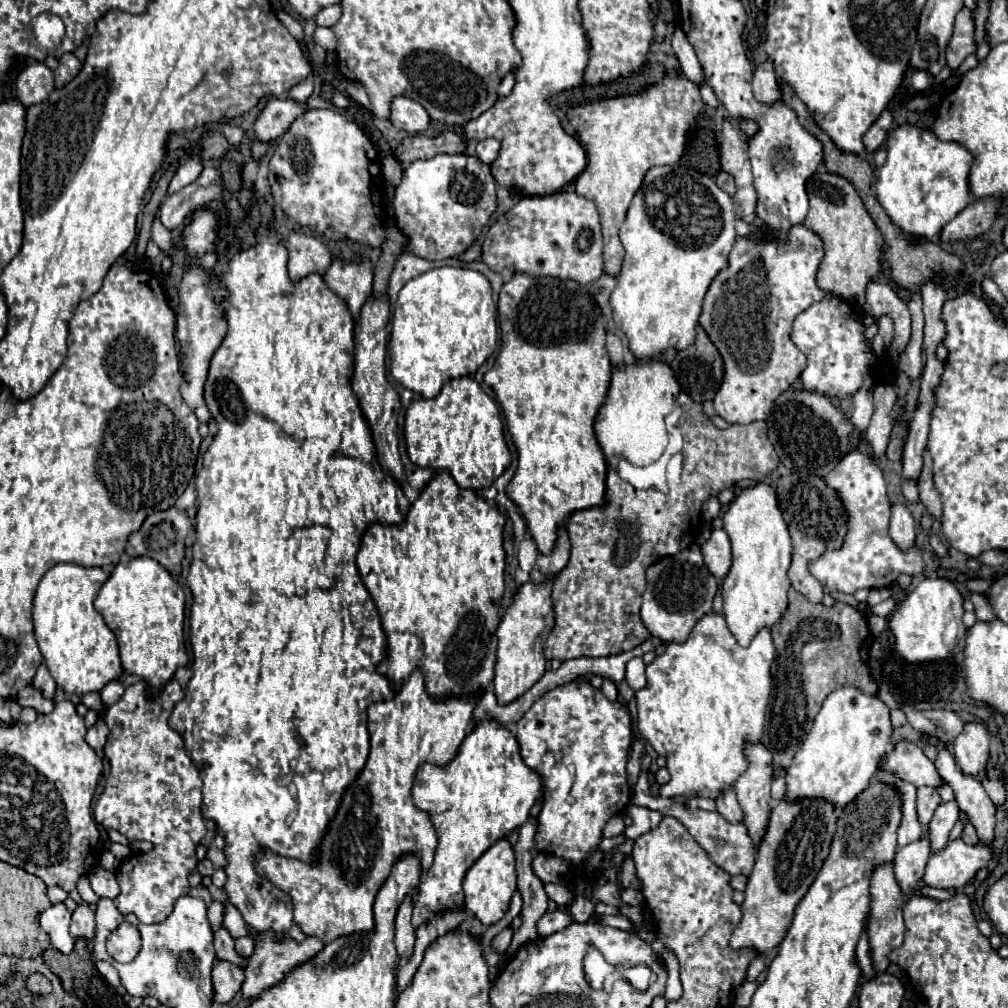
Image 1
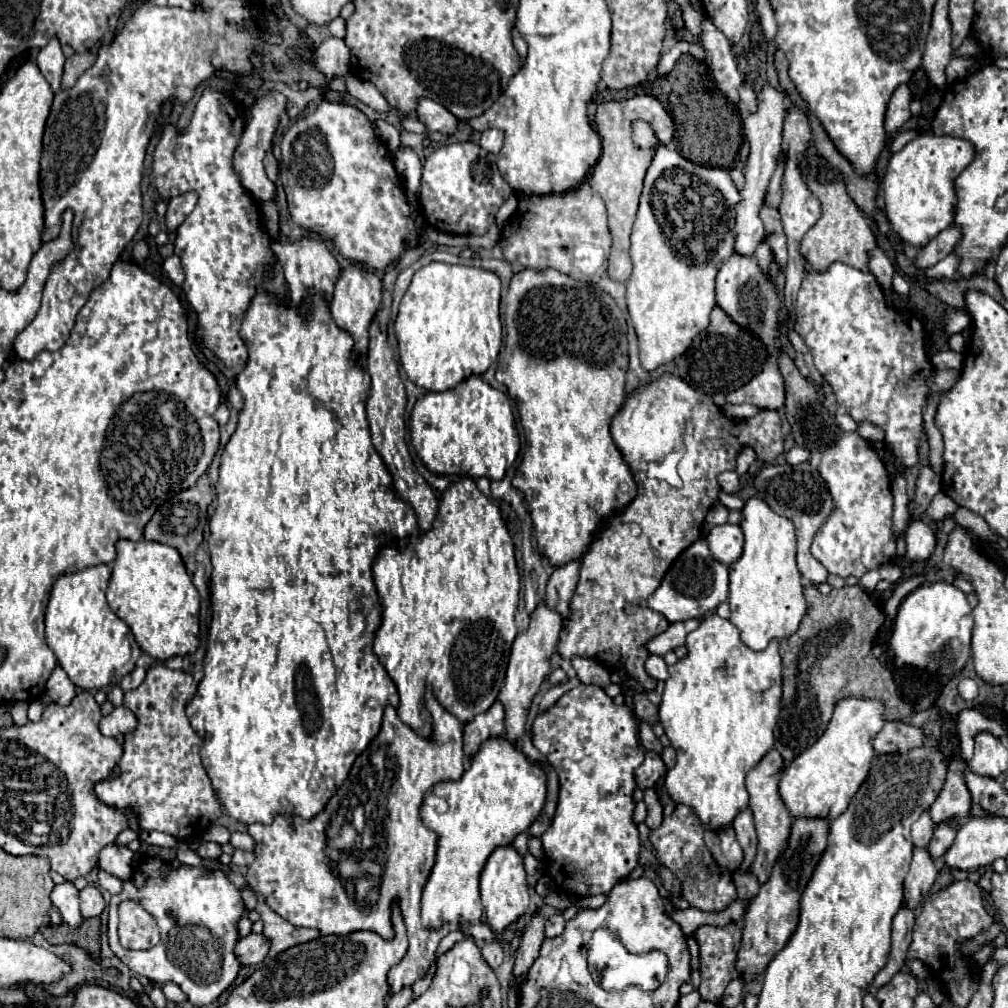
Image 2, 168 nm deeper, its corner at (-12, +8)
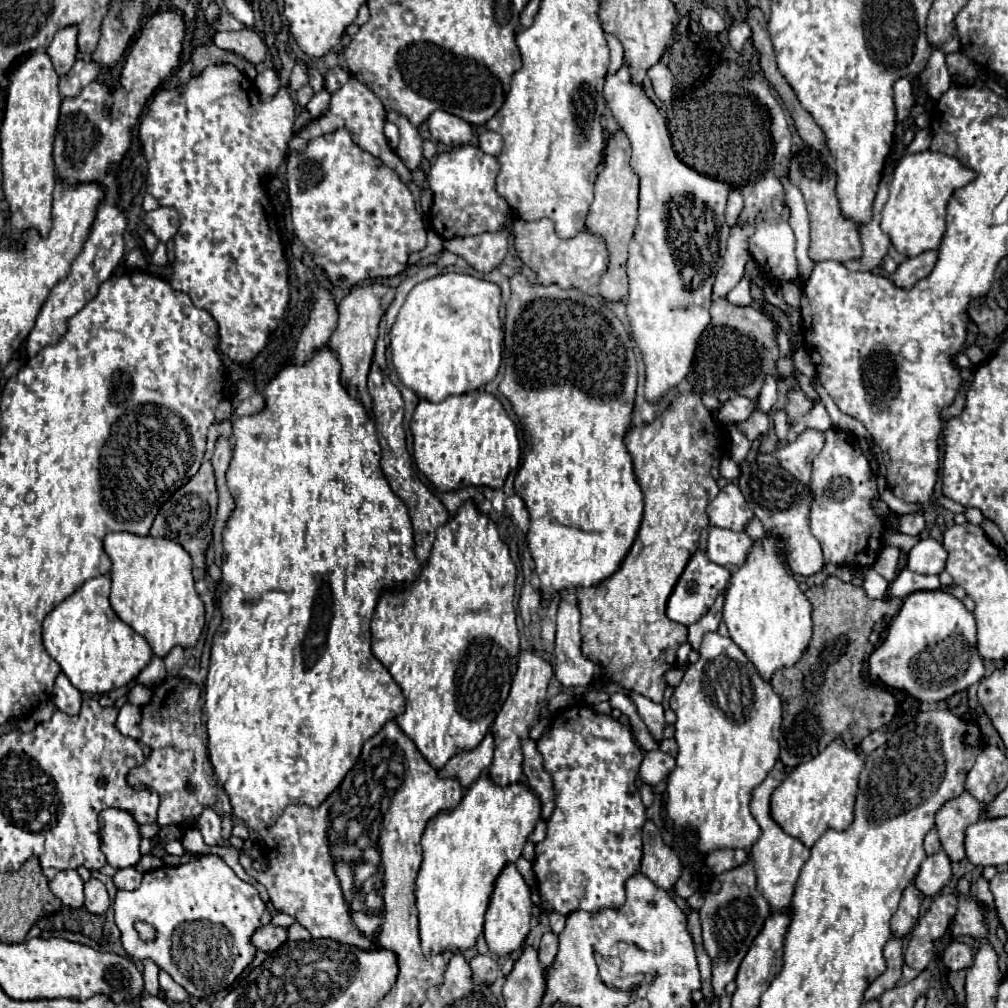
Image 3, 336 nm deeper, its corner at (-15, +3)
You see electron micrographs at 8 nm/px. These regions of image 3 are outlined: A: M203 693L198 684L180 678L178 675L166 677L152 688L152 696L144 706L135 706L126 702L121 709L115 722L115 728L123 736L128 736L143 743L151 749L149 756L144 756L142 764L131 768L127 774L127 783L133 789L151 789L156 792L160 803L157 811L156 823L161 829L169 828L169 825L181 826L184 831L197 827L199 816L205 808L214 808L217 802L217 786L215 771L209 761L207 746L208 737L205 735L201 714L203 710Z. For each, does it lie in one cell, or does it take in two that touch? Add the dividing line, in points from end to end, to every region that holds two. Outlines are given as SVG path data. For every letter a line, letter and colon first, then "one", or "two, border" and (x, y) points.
A: two, border (140, 707), (141, 735), (139, 741)

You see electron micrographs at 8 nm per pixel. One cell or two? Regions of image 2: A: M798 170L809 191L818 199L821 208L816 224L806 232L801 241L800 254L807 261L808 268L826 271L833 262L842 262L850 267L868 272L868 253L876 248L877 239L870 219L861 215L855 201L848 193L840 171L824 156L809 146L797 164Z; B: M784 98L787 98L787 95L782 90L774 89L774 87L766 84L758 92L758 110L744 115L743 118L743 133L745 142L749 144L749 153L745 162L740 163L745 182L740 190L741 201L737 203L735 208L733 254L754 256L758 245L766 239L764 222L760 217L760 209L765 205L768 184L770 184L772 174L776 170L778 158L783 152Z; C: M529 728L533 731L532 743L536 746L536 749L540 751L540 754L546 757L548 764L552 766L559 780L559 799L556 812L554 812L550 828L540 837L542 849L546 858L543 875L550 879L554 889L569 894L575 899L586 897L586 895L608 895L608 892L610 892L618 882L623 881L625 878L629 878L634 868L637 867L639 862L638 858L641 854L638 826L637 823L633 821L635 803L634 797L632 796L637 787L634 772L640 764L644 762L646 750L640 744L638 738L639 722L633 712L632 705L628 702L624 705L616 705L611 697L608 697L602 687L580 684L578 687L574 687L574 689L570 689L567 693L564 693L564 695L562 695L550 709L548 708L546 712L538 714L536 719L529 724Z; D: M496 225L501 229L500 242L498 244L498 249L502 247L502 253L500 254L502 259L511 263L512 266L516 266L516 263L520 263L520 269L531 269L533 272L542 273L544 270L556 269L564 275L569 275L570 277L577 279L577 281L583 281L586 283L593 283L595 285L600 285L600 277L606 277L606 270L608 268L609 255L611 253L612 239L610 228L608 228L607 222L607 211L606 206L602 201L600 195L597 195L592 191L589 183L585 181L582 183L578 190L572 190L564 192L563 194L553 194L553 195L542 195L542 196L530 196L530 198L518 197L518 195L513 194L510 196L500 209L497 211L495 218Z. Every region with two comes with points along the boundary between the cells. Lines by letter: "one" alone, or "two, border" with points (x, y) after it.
A: one
B: one
C: one
D: two, border (520, 197), (515, 212), (501, 229)

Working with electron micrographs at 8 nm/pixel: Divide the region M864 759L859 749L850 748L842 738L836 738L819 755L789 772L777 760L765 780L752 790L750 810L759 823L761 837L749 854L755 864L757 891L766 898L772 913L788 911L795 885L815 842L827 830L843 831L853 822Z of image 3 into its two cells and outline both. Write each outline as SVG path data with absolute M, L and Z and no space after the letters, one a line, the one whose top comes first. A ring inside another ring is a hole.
M842 738L833 739L819 755L787 772L786 778L771 795L773 820L787 834L801 840L807 849L829 829L846 830L854 820L854 804L864 759L859 749L846 746Z
M777 760L765 780L752 790L750 800L750 810L759 823L761 837L753 844L749 854L755 864L757 891L766 898L772 913L788 911L801 870L810 857L810 849L798 838L787 834L771 816L771 795L786 778L787 772L786 766Z

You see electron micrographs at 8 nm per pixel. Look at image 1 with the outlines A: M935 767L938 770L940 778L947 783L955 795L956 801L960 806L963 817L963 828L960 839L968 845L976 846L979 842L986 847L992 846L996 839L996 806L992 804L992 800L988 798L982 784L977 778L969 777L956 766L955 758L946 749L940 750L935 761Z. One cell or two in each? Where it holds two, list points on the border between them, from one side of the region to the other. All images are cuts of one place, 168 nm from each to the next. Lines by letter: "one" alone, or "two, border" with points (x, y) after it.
A: two, border (964, 817), (971, 822), (979, 841)

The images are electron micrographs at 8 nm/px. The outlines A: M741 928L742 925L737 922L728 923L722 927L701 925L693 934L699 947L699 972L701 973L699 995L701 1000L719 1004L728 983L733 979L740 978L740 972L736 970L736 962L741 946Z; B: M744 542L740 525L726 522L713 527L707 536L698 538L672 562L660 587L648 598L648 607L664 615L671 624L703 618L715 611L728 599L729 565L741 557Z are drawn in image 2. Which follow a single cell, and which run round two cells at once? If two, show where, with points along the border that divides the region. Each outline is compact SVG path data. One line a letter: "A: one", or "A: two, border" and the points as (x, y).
A: one
B: two, border (704, 537), (709, 552), (717, 560), (728, 566)

